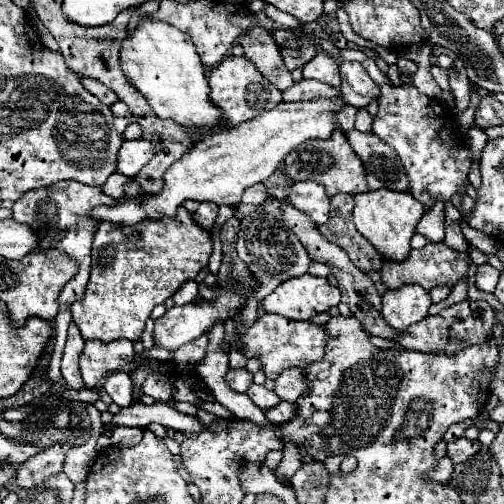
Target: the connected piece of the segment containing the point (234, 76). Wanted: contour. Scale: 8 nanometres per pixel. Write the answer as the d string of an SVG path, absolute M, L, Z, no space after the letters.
M226 57L220 65L216 65L210 73L210 99L222 111L222 125L236 127L262 111L274 109L282 101L282 93L260 75L260 71L246 57Z

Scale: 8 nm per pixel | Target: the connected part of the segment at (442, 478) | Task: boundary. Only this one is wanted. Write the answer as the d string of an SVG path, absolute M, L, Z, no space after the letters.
M442 457L438 463L436 463L436 467L430 471L430 473L426 473L424 475L424 479L432 479L432 481L436 481L436 483L446 483L450 477L452 477L452 461L448 459L448 457Z

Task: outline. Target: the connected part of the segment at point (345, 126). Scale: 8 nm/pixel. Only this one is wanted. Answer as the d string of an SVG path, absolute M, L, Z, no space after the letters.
M342 107L338 113L336 113L336 121L338 125L342 127L342 131L352 131L354 129L354 117L356 117L356 111L354 107Z

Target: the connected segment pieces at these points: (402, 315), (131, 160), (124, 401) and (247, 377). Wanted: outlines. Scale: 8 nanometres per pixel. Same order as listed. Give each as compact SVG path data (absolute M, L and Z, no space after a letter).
M406 285L382 295L382 317L396 331L406 331L412 323L428 317L430 293L420 285Z
M146 139L124 141L118 155L118 173L126 177L136 177L140 169L154 157L154 145Z
M114 373L112 377L108 377L108 381L104 383L106 393L112 397L112 401L120 407L128 407L132 405L132 395L134 395L134 383L130 379L128 373Z
M228 371L226 383L238 393L246 393L248 387L252 385L252 373L248 373L248 371Z

